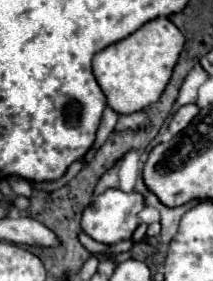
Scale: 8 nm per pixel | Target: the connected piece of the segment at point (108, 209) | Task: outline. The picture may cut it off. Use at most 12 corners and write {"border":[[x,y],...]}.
{"border":[[106,189],[82,213],[104,245],[130,239],[146,207],[138,191]]}

